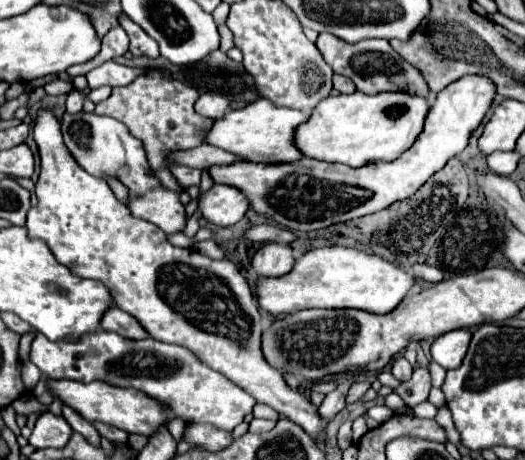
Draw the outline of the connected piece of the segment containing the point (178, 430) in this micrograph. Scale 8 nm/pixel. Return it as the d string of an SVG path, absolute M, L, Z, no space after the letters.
M180 418L168 420L168 422L166 422L166 428L168 428L168 432L176 438L176 442L180 442L180 440L184 438L184 428L186 428L186 424L184 424Z

